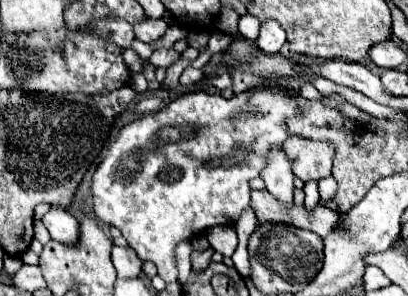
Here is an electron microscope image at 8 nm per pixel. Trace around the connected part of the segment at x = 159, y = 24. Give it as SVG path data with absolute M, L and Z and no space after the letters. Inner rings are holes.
M144 19L134 25L134 35L142 43L150 43L154 39L160 39L166 31L166 21L164 19Z

